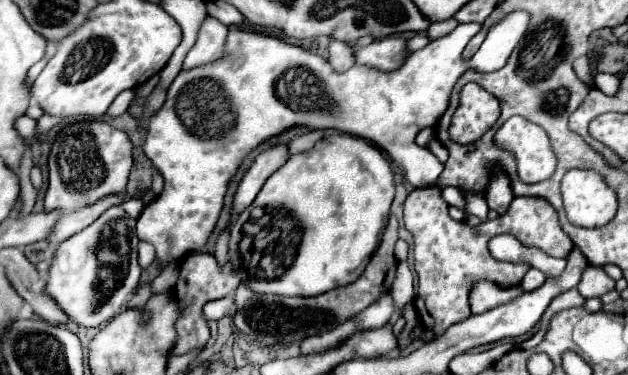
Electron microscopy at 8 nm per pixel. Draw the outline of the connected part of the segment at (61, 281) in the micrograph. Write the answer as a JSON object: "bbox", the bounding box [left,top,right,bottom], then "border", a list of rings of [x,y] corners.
{"bbox":[46,206,140,322],"border":[[[120,206],[110,208],[108,212],[104,212],[96,222],[92,222],[88,228],[84,228],[82,232],[70,236],[68,240],[64,240],[50,264],[48,270],[48,282],[46,282],[46,294],[68,314],[70,320],[74,322],[108,322],[112,320],[124,306],[124,302],[128,302],[128,298],[134,294],[134,290],[138,288],[138,280],[140,280],[140,266],[138,266],[138,258],[136,258],[136,248],[138,248],[138,238],[132,232],[130,242],[132,244],[132,256],[130,256],[130,270],[126,274],[126,278],[122,280],[120,288],[114,290],[110,296],[102,296],[96,288],[98,288],[98,260],[96,260],[96,246],[100,242],[100,234],[102,228],[106,226],[108,220],[116,220],[116,218],[124,218],[126,212]]]}

